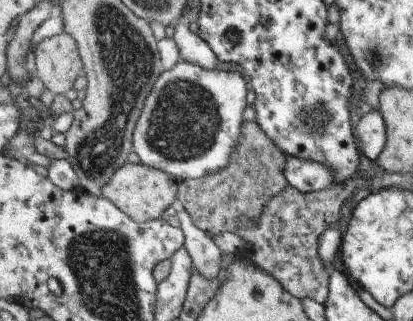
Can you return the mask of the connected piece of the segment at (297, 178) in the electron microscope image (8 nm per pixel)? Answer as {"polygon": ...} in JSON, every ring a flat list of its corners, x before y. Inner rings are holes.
{"polygon":[[288,156,285,175,290,186,296,187,303,193,323,191,332,187,335,179,333,171,322,163]]}

